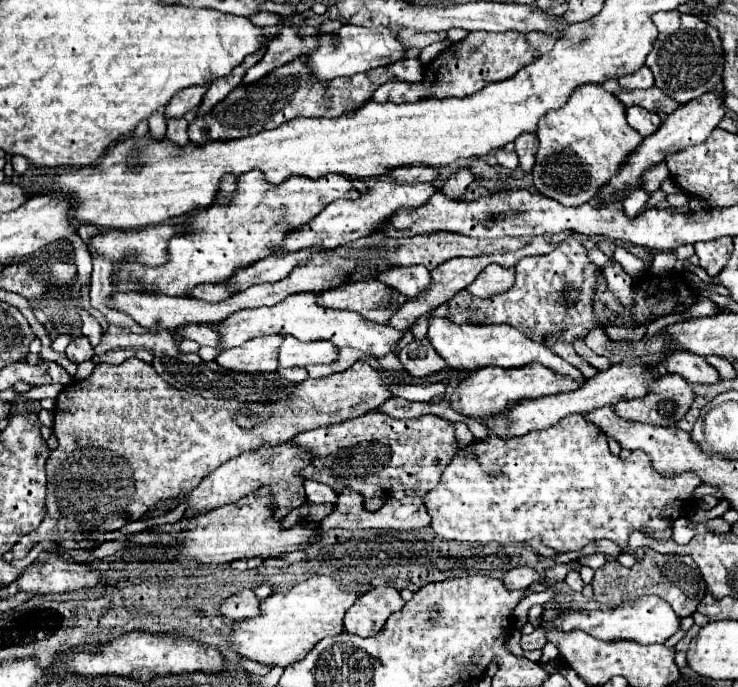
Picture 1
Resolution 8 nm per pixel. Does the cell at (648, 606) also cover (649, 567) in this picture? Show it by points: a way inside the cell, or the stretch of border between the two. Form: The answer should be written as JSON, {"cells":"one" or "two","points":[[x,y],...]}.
{"cells":"two","points":[[610,608],[623,606],[628,600],[637,600],[645,595],[654,595],[666,601],[681,619]]}

